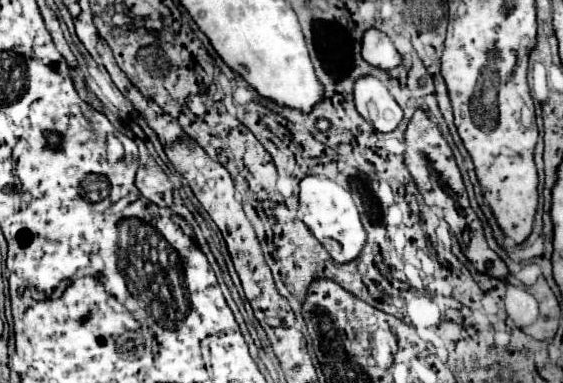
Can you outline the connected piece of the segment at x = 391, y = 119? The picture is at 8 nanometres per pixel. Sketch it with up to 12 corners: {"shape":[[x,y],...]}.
{"shape":[[359,77],[359,115],[377,131],[397,129],[403,109],[377,77]]}

